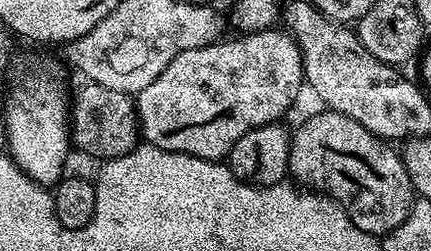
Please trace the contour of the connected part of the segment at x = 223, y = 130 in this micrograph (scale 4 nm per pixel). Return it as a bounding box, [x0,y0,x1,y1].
[134,29,305,160]

